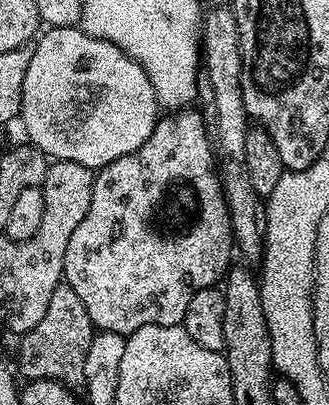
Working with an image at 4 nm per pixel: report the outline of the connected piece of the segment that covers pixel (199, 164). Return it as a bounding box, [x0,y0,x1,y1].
[63,111,233,337]

